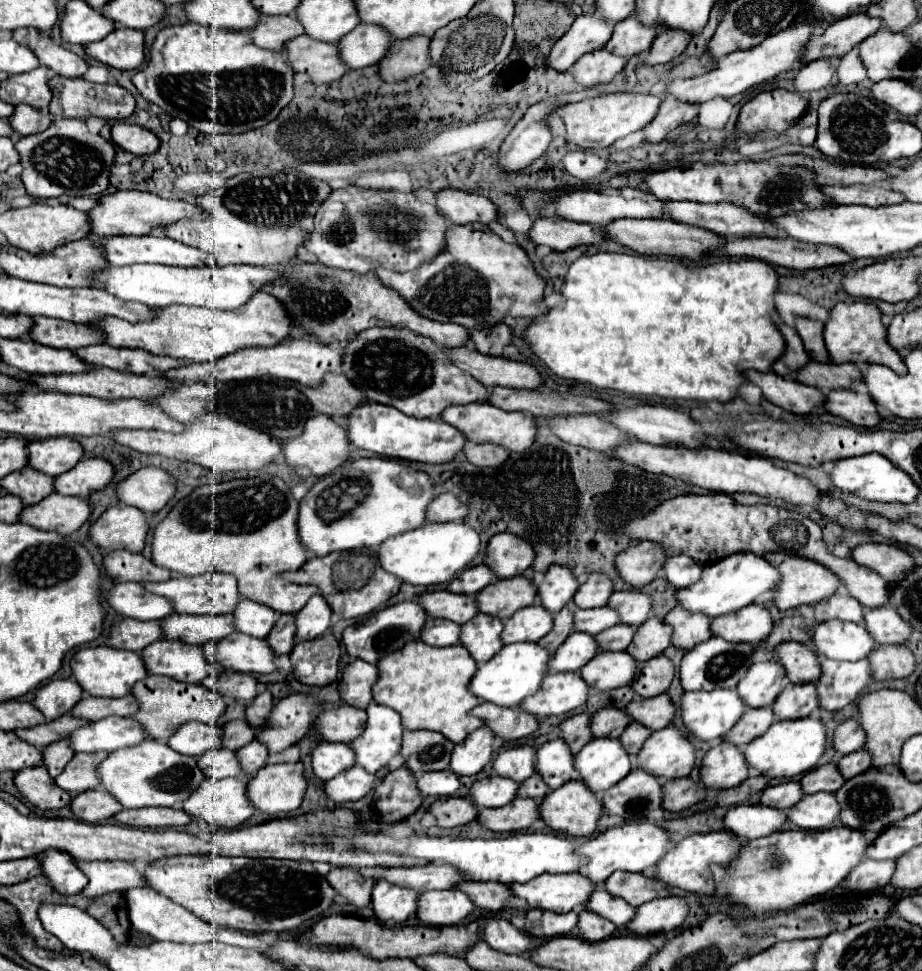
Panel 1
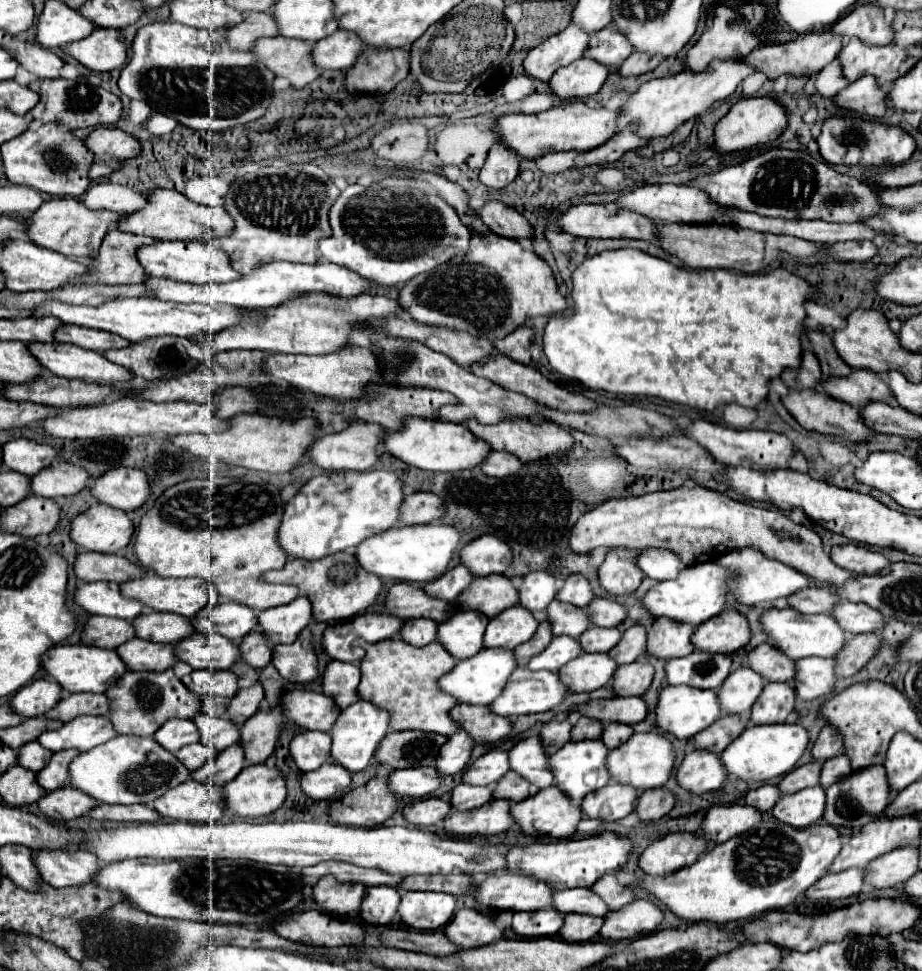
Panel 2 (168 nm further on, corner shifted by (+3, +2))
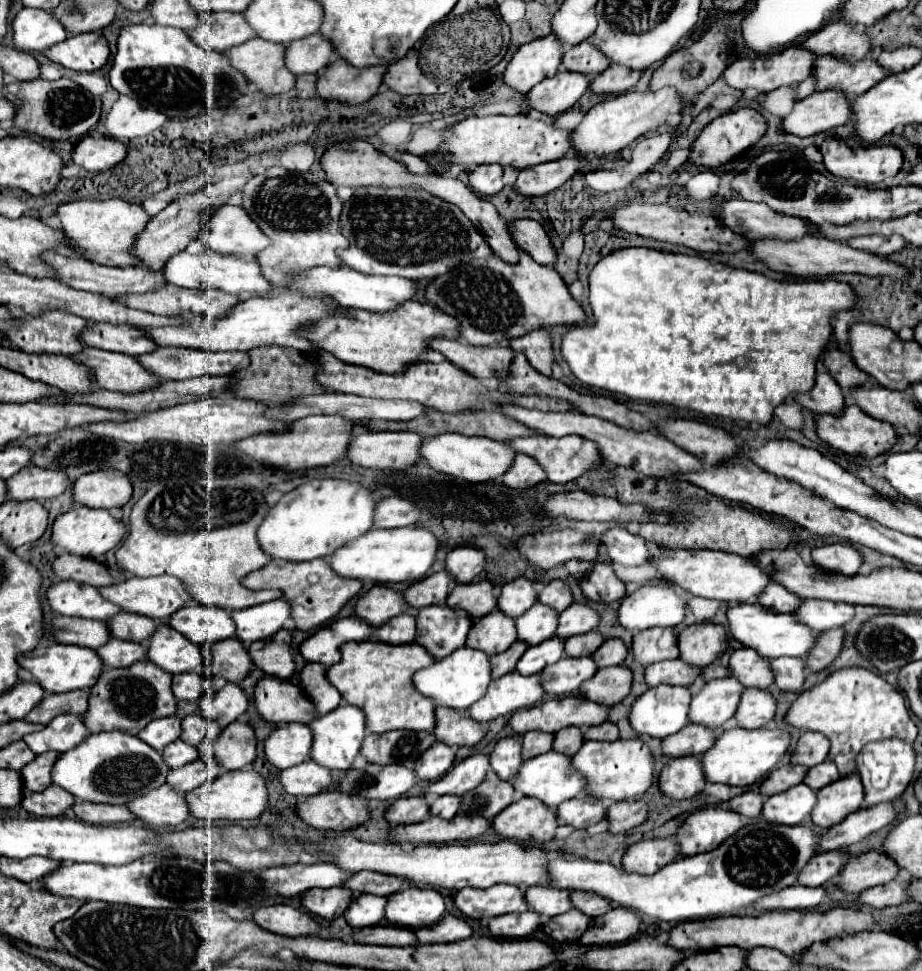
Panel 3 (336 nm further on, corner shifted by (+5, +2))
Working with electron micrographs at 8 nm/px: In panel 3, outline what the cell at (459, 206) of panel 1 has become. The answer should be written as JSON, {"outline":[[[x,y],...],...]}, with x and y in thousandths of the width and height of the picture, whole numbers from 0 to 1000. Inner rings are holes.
{"outline":[[[561,227],[556,247],[580,270],[591,272],[591,274],[602,272],[602,268],[604,268],[602,253],[600,253],[595,241],[589,237],[589,233],[585,229],[580,229],[580,227]]]}

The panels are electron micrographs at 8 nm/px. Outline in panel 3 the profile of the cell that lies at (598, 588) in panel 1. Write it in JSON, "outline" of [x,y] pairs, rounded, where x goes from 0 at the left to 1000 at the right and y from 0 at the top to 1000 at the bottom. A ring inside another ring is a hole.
{"outline":[[[600,597],[585,610],[582,620],[589,620],[591,624],[598,624],[598,626],[611,630],[615,624],[621,622],[621,616],[619,616],[617,604],[611,597]]]}

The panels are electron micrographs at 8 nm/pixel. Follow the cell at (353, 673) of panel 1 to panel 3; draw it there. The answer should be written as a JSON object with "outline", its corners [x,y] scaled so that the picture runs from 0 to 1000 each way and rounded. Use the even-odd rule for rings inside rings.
{"outline":[[[331,684],[326,690],[326,709],[342,723],[342,731],[346,737],[363,731],[370,725],[370,715],[363,706],[357,704],[352,696],[352,688],[346,684]]]}

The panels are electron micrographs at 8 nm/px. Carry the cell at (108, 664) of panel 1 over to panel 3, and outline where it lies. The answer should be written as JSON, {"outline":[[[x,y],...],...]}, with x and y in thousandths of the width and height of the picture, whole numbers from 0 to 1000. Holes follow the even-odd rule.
{"outline":[[[62,661],[51,663],[51,665],[40,665],[38,669],[23,674],[21,686],[31,690],[36,698],[40,700],[40,704],[49,713],[55,713],[55,715],[77,713],[77,711],[97,711],[105,702],[112,690],[112,682],[103,669],[94,669],[90,665],[68,665]]]}

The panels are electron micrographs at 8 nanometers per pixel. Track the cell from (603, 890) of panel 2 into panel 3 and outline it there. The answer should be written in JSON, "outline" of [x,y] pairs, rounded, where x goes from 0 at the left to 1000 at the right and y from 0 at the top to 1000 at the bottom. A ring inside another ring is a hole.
{"outline":[[[619,919],[619,929],[621,929],[621,935],[630,937],[632,941],[637,941],[641,945],[652,943],[663,935],[661,927],[656,927],[654,923],[648,923],[643,919]]]}

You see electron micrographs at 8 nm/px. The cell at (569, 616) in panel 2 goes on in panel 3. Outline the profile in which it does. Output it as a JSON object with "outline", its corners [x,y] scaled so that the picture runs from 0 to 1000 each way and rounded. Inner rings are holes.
{"outline":[[[580,620],[572,632],[559,639],[559,647],[563,649],[563,659],[580,665],[593,657],[602,655],[604,649],[604,630],[591,622]]]}

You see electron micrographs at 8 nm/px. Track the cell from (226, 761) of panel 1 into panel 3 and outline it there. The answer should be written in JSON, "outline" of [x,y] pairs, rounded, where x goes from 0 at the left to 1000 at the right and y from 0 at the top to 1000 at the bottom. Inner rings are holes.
{"outline":[[[192,762],[192,764],[185,764],[185,768],[179,768],[175,779],[183,791],[194,791],[205,785],[211,785],[216,781],[216,772],[207,766],[201,766],[198,762]]]}

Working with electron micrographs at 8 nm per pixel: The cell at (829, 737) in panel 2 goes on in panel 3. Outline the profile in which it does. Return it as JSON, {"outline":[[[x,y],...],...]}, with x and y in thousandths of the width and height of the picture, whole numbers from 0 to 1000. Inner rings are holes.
{"outline":[[[871,754],[860,777],[858,777],[858,787],[869,787],[869,789],[884,789],[890,787],[899,777],[899,762],[888,756],[888,754]]]}

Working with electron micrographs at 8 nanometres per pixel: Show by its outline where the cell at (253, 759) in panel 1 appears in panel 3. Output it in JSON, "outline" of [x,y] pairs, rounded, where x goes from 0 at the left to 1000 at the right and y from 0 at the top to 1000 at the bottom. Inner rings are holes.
{"outline":[[[211,783],[209,787],[185,793],[185,797],[181,797],[181,807],[190,816],[205,816],[205,814],[211,814],[214,809],[222,807],[231,799],[235,799],[238,793],[240,793],[238,789],[227,789],[218,783]]]}

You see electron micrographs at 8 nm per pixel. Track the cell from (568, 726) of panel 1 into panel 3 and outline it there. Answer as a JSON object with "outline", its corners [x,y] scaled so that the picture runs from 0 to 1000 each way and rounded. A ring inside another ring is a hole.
{"outline":[[[572,754],[569,760],[565,760],[565,768],[567,768],[565,779],[567,779],[567,783],[595,774],[598,768],[600,768],[600,760],[602,758],[593,756],[593,754]]]}

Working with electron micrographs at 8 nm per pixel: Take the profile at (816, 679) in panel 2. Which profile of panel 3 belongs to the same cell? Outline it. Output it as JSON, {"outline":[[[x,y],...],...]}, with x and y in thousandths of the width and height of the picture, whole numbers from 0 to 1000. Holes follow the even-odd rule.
{"outline":[[[838,678],[836,690],[841,704],[847,711],[867,711],[873,700],[873,680],[869,678]]]}

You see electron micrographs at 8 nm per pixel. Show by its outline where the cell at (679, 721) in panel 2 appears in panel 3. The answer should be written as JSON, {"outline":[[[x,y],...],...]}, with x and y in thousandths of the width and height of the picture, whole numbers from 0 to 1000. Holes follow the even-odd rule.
{"outline":[[[710,706],[697,713],[682,729],[682,744],[691,756],[702,756],[708,760],[723,760],[732,754],[736,754],[741,748],[749,746],[747,744],[747,725],[749,725],[749,715],[743,706]]]}

